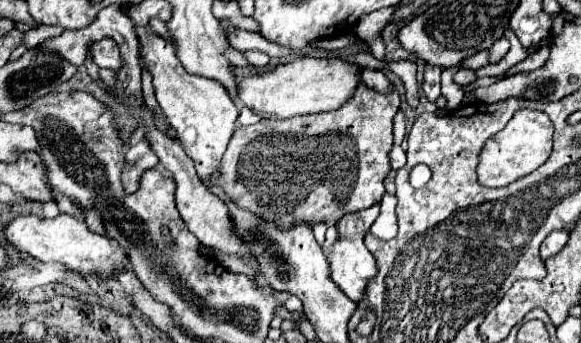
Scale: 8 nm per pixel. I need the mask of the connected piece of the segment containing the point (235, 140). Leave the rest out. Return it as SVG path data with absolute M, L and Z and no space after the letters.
M360 84L352 100L334 112L286 120L260 120L246 128L238 126L218 166L218 174L210 176L208 182L212 186L220 186L226 198L236 206L242 206L242 210L250 210L264 222L274 222L278 230L290 230L290 226L298 226L298 222L306 222L310 226L326 222L332 226L344 214L370 208L384 196L386 190L382 180L392 170L388 152L392 148L392 118L398 108L398 92L384 96Z

